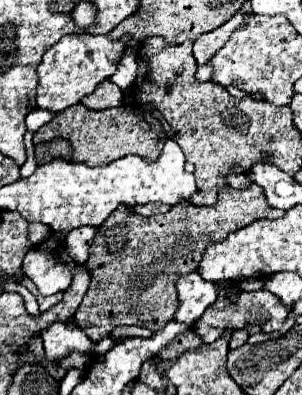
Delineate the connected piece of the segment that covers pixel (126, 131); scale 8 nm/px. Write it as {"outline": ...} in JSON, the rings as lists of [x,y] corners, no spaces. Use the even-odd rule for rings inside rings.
{"outline":[[[75,104],[67,108],[67,112],[55,114],[51,122],[41,126],[35,132],[33,142],[39,144],[39,142],[49,142],[53,138],[67,138],[73,144],[73,160],[85,162],[87,166],[105,166],[127,154],[139,154],[143,160],[155,162],[161,154],[167,134],[163,132],[159,120],[155,120],[149,112],[143,112],[143,108],[139,106],[123,108],[123,106],[125,104],[107,110],[89,110],[83,104]],[[115,120],[117,124],[111,124]]]}

